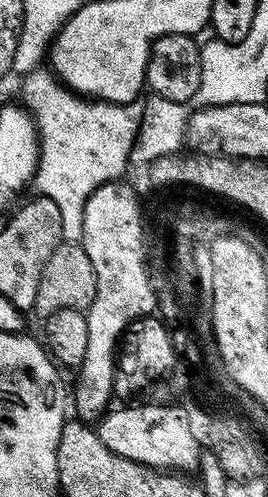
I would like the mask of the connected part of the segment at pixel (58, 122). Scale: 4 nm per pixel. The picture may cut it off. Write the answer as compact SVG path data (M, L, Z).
M46 68L33 70L21 82L21 101L32 115L40 137L40 160L33 187L36 186L35 191L41 197L58 205L62 214L62 240L81 243L86 200L100 186L121 179L128 168L129 154L145 111L144 98L138 97L128 103L87 99L69 90Z

